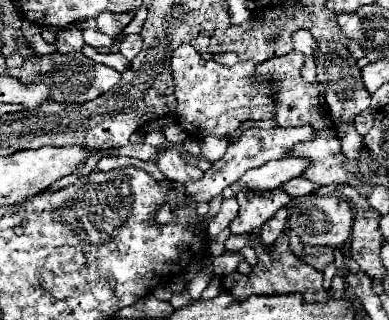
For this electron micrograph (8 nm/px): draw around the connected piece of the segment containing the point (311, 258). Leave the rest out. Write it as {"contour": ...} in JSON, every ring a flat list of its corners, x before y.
{"contour":[[305,247,305,263,315,267,317,271,323,271,327,265,333,263,333,249,315,249,315,247]]}

